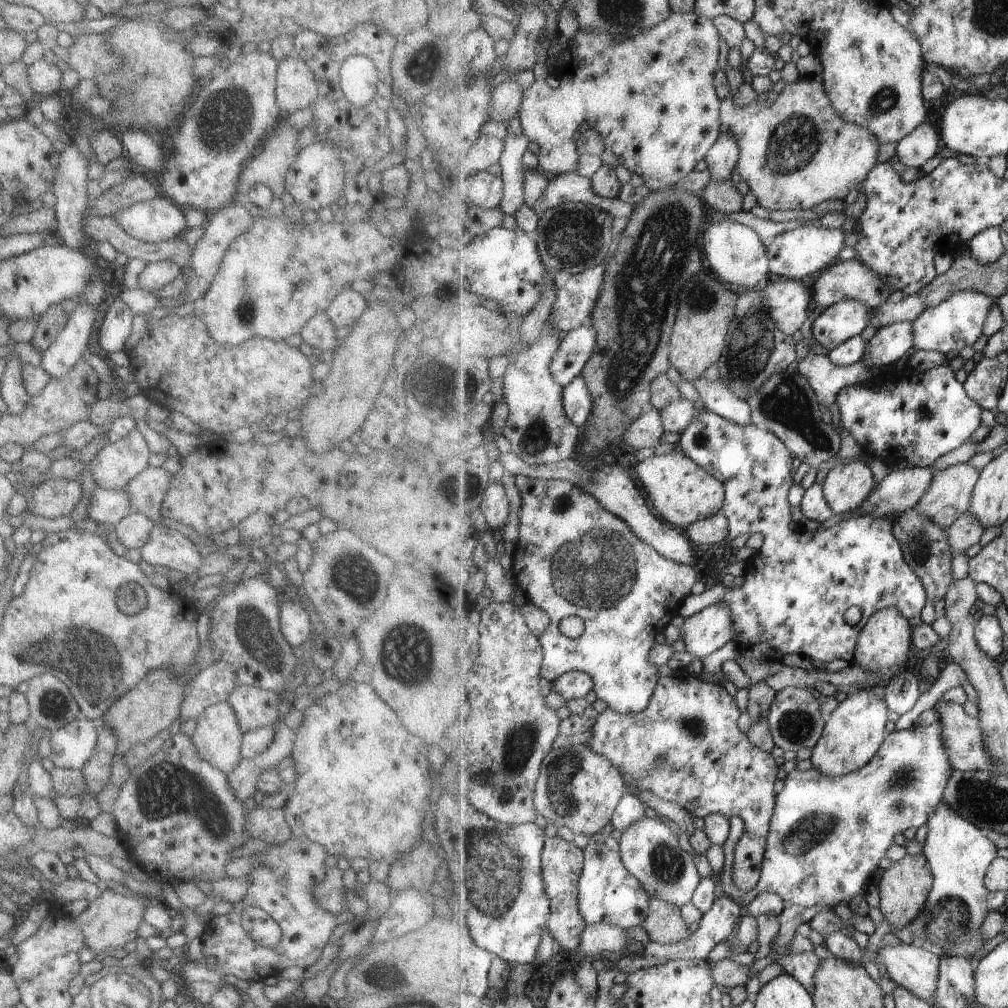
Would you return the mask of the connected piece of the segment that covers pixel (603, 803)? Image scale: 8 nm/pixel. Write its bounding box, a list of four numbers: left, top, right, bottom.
[535,744,624,837]

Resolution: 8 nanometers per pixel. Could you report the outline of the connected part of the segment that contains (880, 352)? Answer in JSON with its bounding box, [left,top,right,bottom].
[863,321,914,373]

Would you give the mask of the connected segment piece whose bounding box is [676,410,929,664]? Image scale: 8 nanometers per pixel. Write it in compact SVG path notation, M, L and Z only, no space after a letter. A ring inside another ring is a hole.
M709 410L701 411L699 415L696 416L693 422L689 423L689 426L680 435L680 441L676 446L681 448L683 452L691 458L691 460L696 461L706 470L708 470L714 477L722 479L723 484L726 488L726 497L724 500L724 507L720 510L728 518L730 535L728 540L739 536L747 532L747 534L753 534L753 532L760 532L764 536L764 542L761 549L755 553L751 558L752 566L751 570L744 575L745 582L741 587L729 588L725 584L713 585L709 589L705 589L701 594L689 595L684 598L684 603L680 608L680 615L684 619L691 618L695 613L705 610L711 605L727 605L732 612L732 619L735 621L736 635L734 640L739 646L739 655L745 660L761 660L761 661L772 661L779 662L787 656L787 654L797 654L797 656L803 656L808 658L810 662L833 662L837 658L848 661L852 664L854 660L856 643L860 640L860 632L865 628L865 625L869 622L876 612L889 607L897 607L903 616L906 616L913 627L920 625L922 623L922 611L925 606L927 606L928 592L924 587L923 582L921 582L920 576L917 576L916 572L909 566L909 563L905 560L904 547L901 545L901 541L896 537L894 532L894 523L889 521L885 517L874 517L871 515L861 515L853 516L846 521L841 521L834 526L820 531L807 531L803 532L799 528L793 528L789 530L789 524L793 522L791 518L791 504L789 504L789 490L793 486L793 456L792 452L788 449L788 446L778 437L775 436L771 431L767 429L759 428L757 425L743 426L738 424L733 424L733 421L728 421L725 417L719 416L717 413L712 413ZM851 606L858 606L862 611L861 620L858 624L849 626L845 620L843 620L843 614L851 608Z

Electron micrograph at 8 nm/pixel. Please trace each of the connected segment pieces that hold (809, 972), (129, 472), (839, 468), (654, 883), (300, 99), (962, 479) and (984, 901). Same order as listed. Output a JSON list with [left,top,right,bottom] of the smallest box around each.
[[778,952,820,990],[88,427,150,489],[824,462,876,514],[620,818,703,908],[274,55,316,117],[915,463,980,530],[907,802,997,959]]

